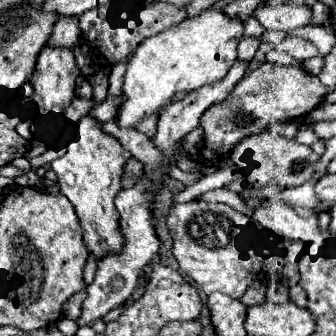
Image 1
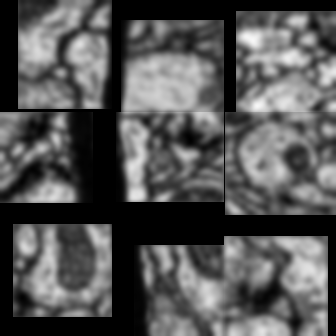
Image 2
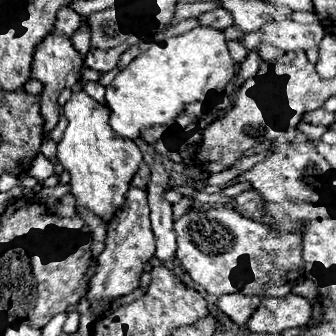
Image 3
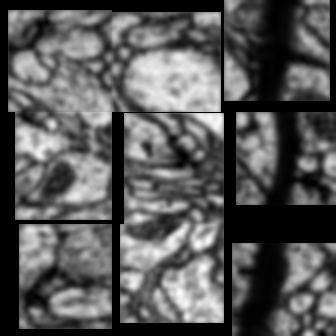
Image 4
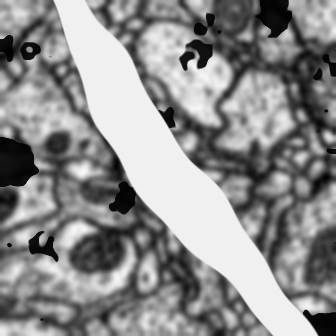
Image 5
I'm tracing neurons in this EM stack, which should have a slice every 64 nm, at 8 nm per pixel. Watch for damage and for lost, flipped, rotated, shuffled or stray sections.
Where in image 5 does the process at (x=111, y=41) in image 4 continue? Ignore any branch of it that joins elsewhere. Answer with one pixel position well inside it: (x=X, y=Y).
(x=123, y=6)

